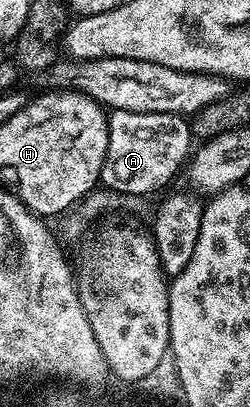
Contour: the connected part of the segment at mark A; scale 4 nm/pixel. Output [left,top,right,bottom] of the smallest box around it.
[100,110,190,195]

